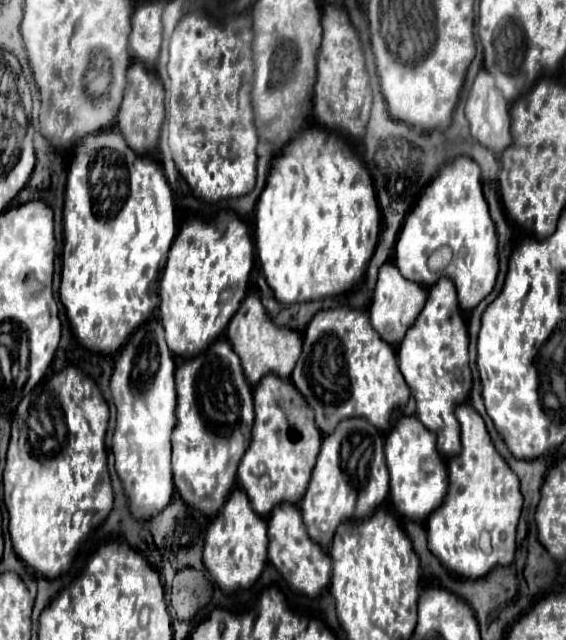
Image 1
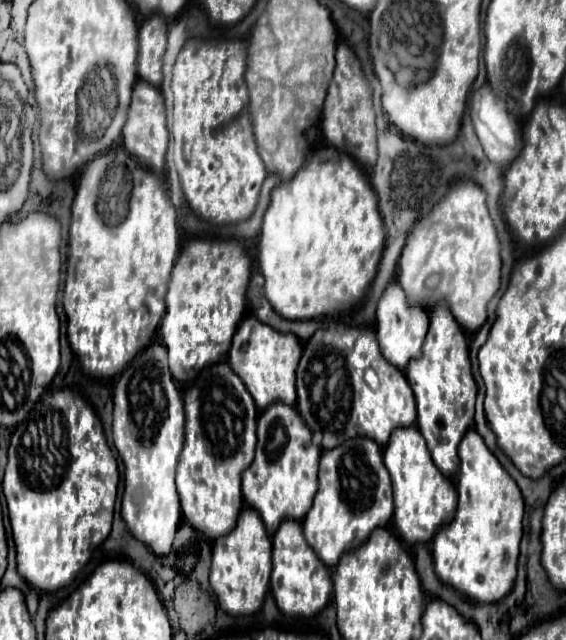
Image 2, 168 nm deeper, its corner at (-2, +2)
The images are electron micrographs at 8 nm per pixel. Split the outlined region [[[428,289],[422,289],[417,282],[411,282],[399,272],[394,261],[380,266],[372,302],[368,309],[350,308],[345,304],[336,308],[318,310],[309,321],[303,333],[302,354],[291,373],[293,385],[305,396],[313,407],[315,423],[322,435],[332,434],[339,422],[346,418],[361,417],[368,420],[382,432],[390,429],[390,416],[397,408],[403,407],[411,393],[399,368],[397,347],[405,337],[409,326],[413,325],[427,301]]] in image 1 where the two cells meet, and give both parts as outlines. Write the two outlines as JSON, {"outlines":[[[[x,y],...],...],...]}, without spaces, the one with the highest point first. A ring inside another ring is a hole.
{"outlines":[[[[393,260],[385,262],[385,265],[381,265],[378,270],[372,302],[367,309],[371,326],[385,342],[389,342],[393,347],[399,347],[407,329],[413,325],[413,321],[416,321],[417,316],[421,313],[421,309],[427,301],[427,292],[428,289],[422,289],[417,282],[404,278]]],[[[345,304],[313,315],[303,333],[302,354],[290,379],[313,407],[322,435],[332,434],[339,422],[352,417],[365,418],[387,432],[391,414],[408,402],[411,393],[399,368],[397,348],[374,330],[366,309]]]]}

